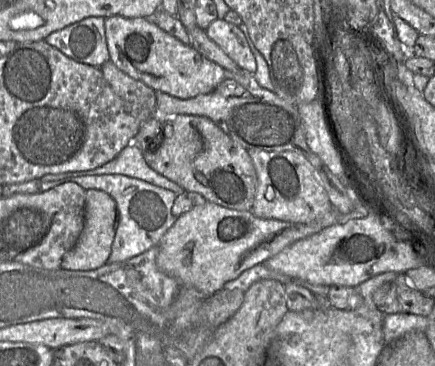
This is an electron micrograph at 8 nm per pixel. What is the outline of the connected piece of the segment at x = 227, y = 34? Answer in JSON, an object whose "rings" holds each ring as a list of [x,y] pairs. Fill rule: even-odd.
{"rings":[[[217,18],[205,30],[207,36],[216,43],[241,69],[250,74],[257,70],[255,57],[248,42],[237,25]]]}

